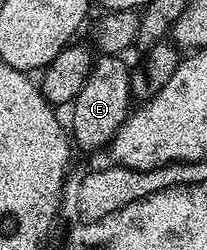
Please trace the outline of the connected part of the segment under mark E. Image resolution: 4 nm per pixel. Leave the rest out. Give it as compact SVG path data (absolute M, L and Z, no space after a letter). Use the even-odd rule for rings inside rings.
M100 55L91 65L91 73L89 78L85 78L85 86L81 86L81 94L77 94L69 108L74 147L78 151L80 148L83 154L107 147L117 130L127 121L132 108L131 72L126 62L119 56Z

